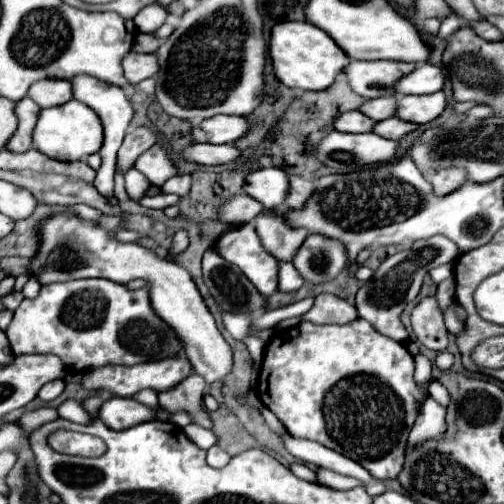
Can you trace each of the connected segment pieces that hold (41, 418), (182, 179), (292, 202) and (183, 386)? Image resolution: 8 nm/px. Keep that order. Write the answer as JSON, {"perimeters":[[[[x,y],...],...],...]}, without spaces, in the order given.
{"perimeters":[[[[36,409],[36,411],[30,411],[30,413],[22,415],[20,427],[24,429],[26,437],[30,437],[38,427],[42,427],[44,423],[50,423],[54,419],[58,419],[56,409]]],[[[176,175],[176,177],[170,177],[160,189],[162,189],[162,193],[186,195],[186,193],[190,191],[190,175]]],[[[290,175],[290,187],[288,195],[284,199],[286,207],[300,207],[308,199],[308,193],[312,193],[312,183],[308,179],[302,179],[298,175]]],[[[190,375],[188,379],[184,379],[174,391],[168,393],[160,393],[160,405],[168,411],[168,413],[188,413],[192,417],[194,425],[200,425],[204,429],[212,429],[212,419],[210,415],[202,409],[202,397],[204,397],[204,379],[200,375]]]]}

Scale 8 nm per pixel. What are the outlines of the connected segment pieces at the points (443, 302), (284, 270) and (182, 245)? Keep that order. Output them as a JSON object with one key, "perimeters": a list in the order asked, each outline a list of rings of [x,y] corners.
{"perimeters":[[[[454,278],[446,279],[438,284],[436,290],[436,298],[440,309],[445,313],[446,309],[451,305],[454,300],[455,281]]],[[[280,263],[280,281],[278,281],[278,289],[280,291],[298,291],[304,285],[304,277],[296,271],[296,267],[292,263]]],[[[179,230],[176,232],[173,243],[171,246],[171,250],[169,252],[169,258],[174,258],[181,252],[183,252],[188,247],[188,238],[186,230]]]]}

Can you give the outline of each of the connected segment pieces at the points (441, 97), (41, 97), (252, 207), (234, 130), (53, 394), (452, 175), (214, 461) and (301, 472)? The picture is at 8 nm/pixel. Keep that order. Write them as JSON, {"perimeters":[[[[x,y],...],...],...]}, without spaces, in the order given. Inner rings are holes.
{"perimeters":[[[[442,91],[432,95],[406,95],[396,105],[396,117],[416,125],[424,125],[436,119],[446,107],[446,95]]],[[[42,79],[28,89],[28,97],[36,101],[42,109],[56,107],[72,99],[72,87],[64,79]]],[[[238,193],[230,201],[226,201],[218,207],[218,219],[224,223],[230,223],[234,227],[240,227],[240,225],[252,221],[262,209],[264,207],[256,199],[250,199],[246,193]]],[[[218,115],[202,121],[202,127],[192,127],[190,137],[194,143],[232,143],[248,131],[248,121],[244,117]]],[[[56,379],[56,381],[52,381],[52,383],[46,383],[42,389],[40,389],[40,393],[38,393],[38,397],[42,399],[42,401],[54,401],[62,391],[64,391],[64,381],[62,379]]],[[[462,169],[440,171],[430,179],[430,183],[432,183],[432,189],[436,195],[440,195],[440,197],[450,195],[452,191],[456,191],[464,183],[464,171]]],[[[212,445],[212,447],[208,449],[208,457],[206,457],[206,461],[208,461],[208,465],[212,465],[212,467],[216,467],[216,469],[228,465],[230,459],[232,459],[232,457],[230,457],[226,451],[222,451],[218,445]]],[[[295,464],[290,466],[291,471],[300,479],[310,481],[312,483],[317,482],[316,473],[312,471],[305,464]]]]}

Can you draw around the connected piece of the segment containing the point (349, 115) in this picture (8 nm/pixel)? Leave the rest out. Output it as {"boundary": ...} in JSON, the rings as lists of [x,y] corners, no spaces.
{"boundary":[[[346,111],[334,121],[334,129],[344,133],[368,133],[372,125],[372,119],[364,117],[360,111]]]}

